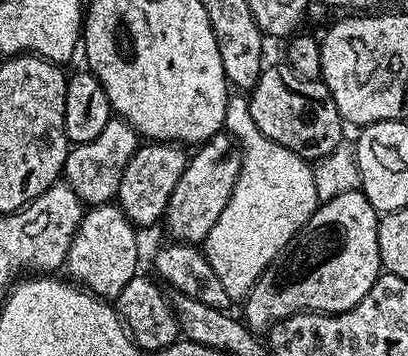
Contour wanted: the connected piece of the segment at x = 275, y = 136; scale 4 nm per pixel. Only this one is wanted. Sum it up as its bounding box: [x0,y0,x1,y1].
[249,62,344,162]

